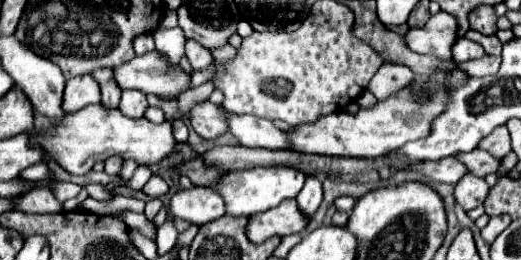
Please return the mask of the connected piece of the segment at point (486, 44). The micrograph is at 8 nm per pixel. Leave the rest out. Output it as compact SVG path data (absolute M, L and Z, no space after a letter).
M469 29L467 33L465 33L465 37L467 39L471 39L471 41L477 41L479 45L483 45L483 49L485 49L485 53L491 53L491 55L501 55L501 41L493 35L493 37L487 37L487 35L481 35L481 33L477 33L477 31L473 31L473 29Z

